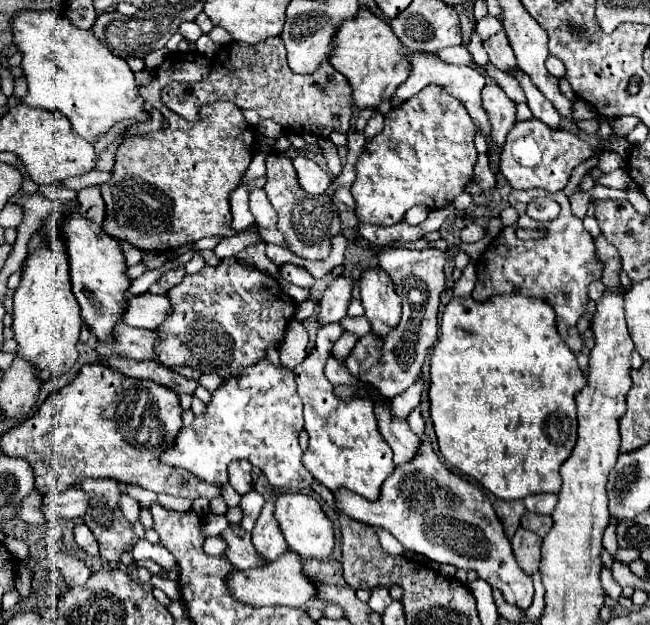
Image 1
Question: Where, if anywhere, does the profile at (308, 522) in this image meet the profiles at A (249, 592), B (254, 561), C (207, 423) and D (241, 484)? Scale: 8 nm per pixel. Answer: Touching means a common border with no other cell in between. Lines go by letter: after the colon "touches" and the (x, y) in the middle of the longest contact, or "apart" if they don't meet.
A: touches (296, 552)
B: apart
C: touches (290, 491)
D: apart

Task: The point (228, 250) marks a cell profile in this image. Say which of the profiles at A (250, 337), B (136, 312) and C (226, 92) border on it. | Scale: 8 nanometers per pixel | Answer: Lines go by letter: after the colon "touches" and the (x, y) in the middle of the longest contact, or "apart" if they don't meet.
A: touches (229, 257)
B: apart
C: apart

